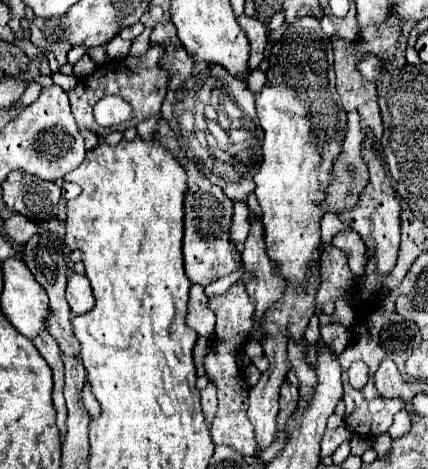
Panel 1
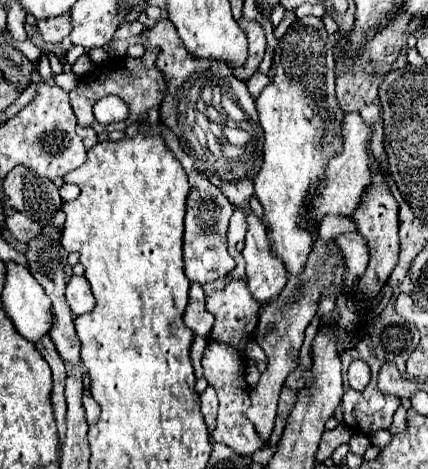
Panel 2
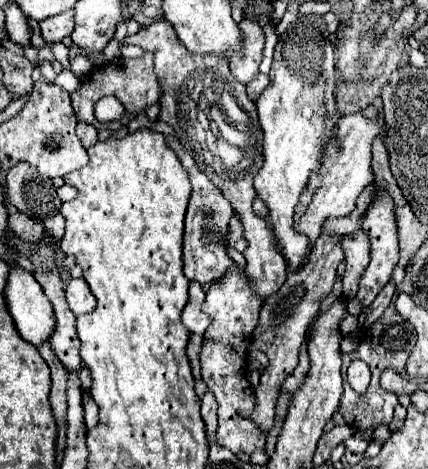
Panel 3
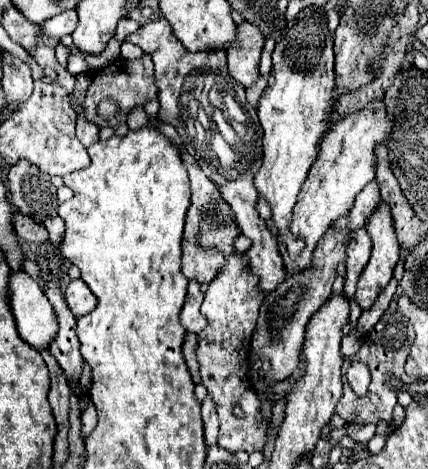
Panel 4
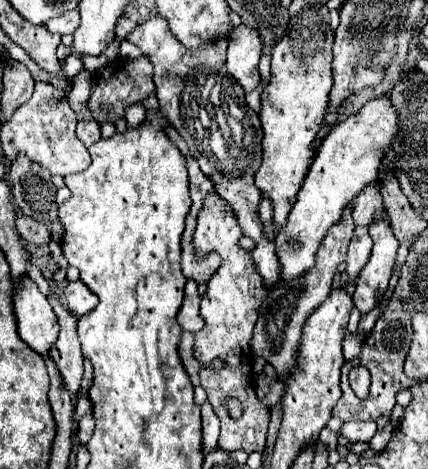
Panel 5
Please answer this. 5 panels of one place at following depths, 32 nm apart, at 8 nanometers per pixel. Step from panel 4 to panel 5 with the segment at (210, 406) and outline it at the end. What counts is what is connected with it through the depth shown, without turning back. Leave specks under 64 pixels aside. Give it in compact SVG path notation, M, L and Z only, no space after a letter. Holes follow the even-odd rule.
M206 400L202 404L202 444L204 444L204 452L210 452L216 446L218 432L220 432L220 420L214 414L212 404L208 404L208 400Z

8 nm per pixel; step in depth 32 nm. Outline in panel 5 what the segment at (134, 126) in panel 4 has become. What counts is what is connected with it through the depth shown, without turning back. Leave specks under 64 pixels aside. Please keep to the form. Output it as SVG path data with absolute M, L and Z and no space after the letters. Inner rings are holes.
M142 104L130 106L130 108L126 110L126 122L128 122L128 126L138 128L140 124L144 124L144 120L146 120L146 110L144 110Z

